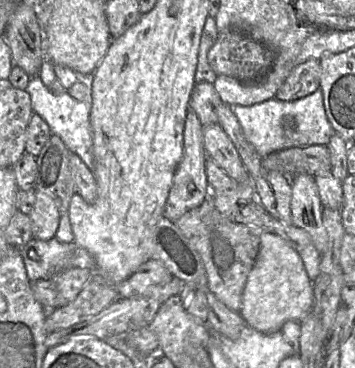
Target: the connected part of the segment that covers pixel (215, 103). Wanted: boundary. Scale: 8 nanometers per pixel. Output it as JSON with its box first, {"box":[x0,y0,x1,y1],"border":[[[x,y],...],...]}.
{"box":[190,82,222,125],"border":[[[209,82],[195,84],[190,107],[196,112],[202,125],[219,123],[218,111],[222,103],[214,84]]]}

